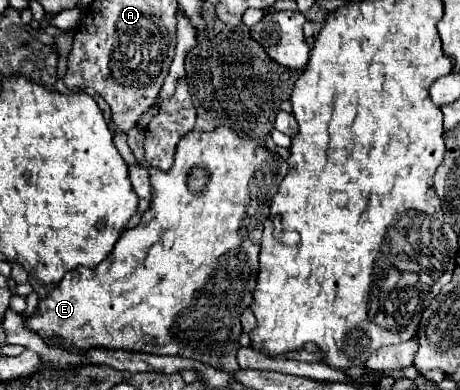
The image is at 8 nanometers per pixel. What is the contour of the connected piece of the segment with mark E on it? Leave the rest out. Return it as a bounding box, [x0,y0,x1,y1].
[26,126,288,372]

